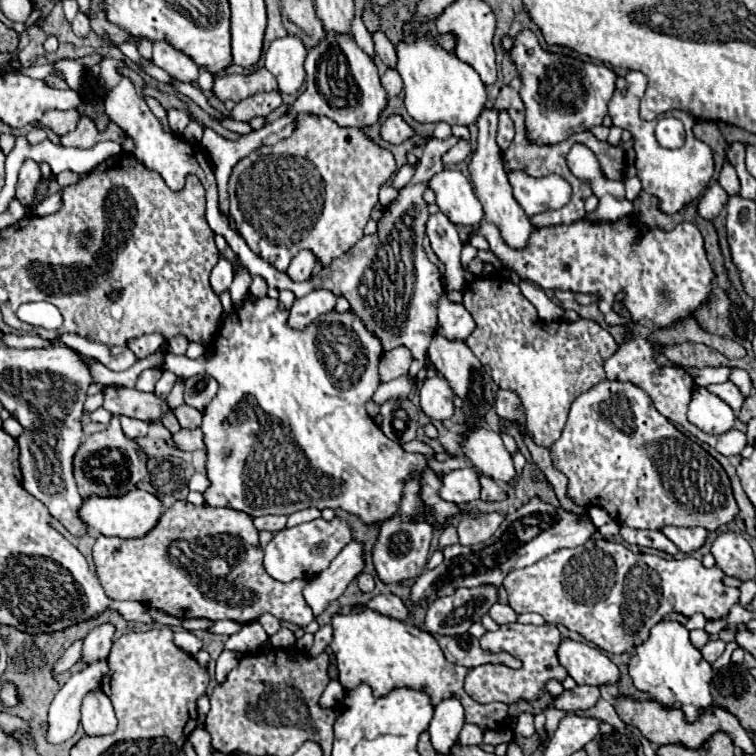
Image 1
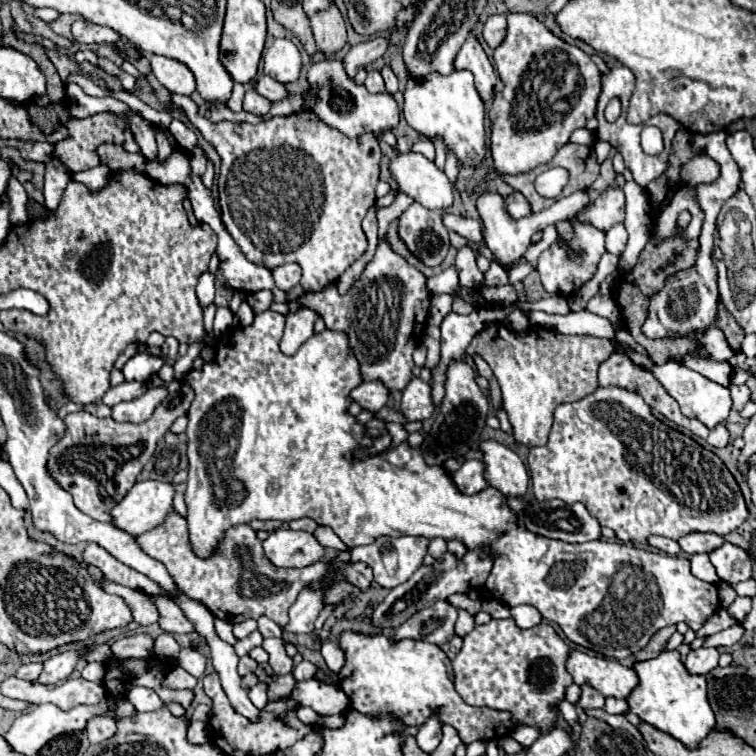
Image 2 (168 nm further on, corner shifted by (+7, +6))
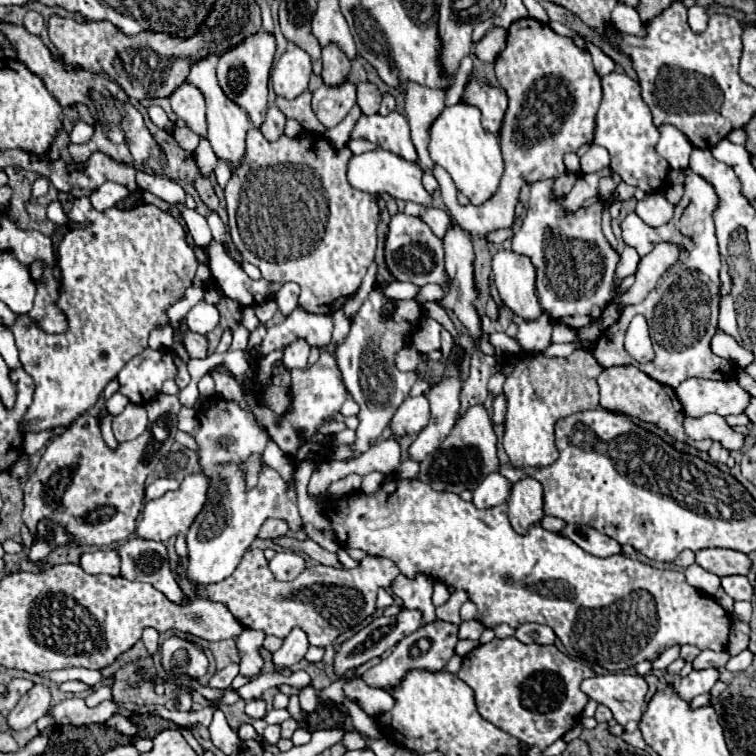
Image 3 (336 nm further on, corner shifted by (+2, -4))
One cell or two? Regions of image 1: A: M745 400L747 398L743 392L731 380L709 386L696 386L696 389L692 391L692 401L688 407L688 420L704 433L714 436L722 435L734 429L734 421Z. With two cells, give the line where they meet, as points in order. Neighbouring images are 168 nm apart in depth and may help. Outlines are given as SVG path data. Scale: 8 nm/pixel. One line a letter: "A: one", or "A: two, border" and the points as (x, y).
A: two, border (706, 386), (721, 399), (736, 415)

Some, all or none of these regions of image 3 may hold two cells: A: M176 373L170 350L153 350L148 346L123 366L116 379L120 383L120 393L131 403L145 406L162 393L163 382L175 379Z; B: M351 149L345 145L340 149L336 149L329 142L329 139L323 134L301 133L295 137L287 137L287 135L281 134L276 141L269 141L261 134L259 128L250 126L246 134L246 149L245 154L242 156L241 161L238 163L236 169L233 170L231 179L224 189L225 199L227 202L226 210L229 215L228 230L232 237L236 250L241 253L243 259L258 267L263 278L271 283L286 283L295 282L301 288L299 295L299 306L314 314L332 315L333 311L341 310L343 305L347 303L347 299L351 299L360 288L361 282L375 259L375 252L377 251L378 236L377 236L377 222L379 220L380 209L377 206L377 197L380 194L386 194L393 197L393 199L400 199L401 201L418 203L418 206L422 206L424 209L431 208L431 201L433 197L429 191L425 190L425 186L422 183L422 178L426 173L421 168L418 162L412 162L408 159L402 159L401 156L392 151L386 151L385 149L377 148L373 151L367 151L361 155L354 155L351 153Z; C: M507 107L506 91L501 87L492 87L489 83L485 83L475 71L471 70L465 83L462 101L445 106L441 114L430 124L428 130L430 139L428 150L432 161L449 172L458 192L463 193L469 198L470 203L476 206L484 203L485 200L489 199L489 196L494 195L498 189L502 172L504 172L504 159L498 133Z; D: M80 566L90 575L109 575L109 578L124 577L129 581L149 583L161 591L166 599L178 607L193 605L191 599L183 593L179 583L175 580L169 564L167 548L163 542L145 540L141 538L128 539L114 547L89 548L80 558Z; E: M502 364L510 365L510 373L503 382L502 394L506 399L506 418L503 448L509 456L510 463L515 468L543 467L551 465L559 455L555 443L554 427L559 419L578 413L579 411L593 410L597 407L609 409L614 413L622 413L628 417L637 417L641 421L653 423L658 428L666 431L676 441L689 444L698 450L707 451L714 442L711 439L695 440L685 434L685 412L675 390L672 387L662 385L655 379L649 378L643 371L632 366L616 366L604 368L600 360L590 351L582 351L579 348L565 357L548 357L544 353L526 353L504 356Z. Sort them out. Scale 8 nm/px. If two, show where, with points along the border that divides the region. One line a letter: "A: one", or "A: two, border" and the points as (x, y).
A: one
B: two, border (353, 154), (348, 160), (346, 178), (356, 188), (379, 194)
C: two, border (462, 101), (473, 104), (480, 113), (480, 123), (482, 126), (497, 136)
D: two, border (113, 547), (113, 550), (119, 557), (120, 575)
E: two, border (604, 368), (596, 378), (599, 389), (598, 404), (600, 406)

